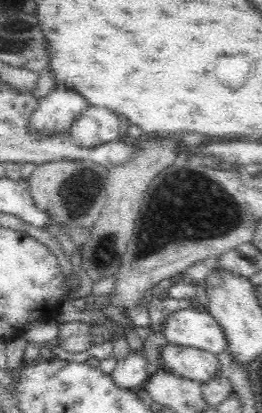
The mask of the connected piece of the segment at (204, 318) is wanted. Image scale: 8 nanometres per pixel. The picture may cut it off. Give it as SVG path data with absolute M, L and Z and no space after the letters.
M180 309L163 320L163 336L170 344L201 348L218 354L227 348L221 326L206 310Z

